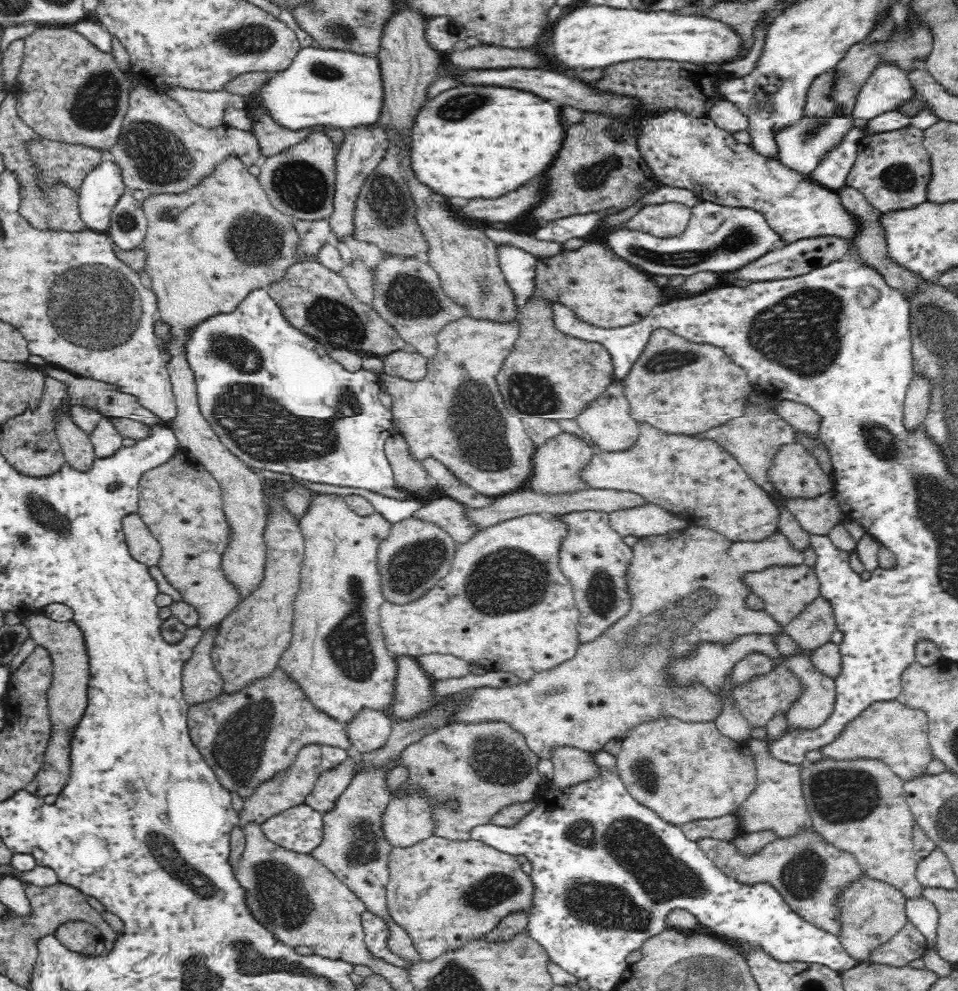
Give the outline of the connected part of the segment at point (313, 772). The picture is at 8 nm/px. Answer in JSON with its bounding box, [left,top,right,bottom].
[237,744,324,828]

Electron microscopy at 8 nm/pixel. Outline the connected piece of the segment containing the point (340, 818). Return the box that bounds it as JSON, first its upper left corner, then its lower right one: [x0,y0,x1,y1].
[309,754,421,965]

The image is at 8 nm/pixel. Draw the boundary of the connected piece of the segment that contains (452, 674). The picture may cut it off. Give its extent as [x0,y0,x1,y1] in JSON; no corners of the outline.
[415,653,470,682]

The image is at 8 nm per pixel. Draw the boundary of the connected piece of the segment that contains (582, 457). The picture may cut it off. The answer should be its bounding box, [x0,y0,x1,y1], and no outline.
[528,432,600,495]

